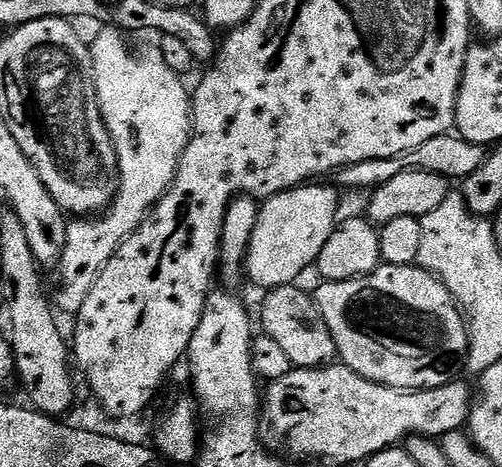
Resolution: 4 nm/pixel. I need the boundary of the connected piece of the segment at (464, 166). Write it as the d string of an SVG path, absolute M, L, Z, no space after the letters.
M443 133L439 137L429 139L429 143L421 143L412 153L393 155L389 159L365 159L365 163L353 163L349 167L338 170L334 174L333 181L340 190L346 189L367 189L373 191L379 185L389 183L393 175L401 175L406 169L424 169L430 173L436 173L446 177L448 182L459 183L463 178L473 175L477 167L481 167L485 160L484 146L469 143L463 137Z

